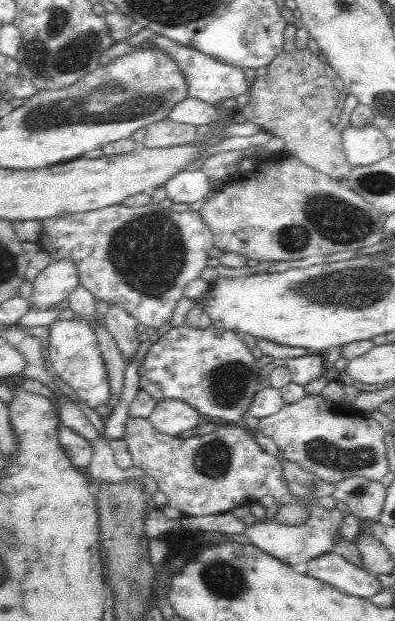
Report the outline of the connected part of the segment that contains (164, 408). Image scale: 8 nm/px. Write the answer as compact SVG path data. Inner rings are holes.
M181 400L156 402L153 413L148 416L150 423L163 434L176 436L199 424L200 415L189 404Z

